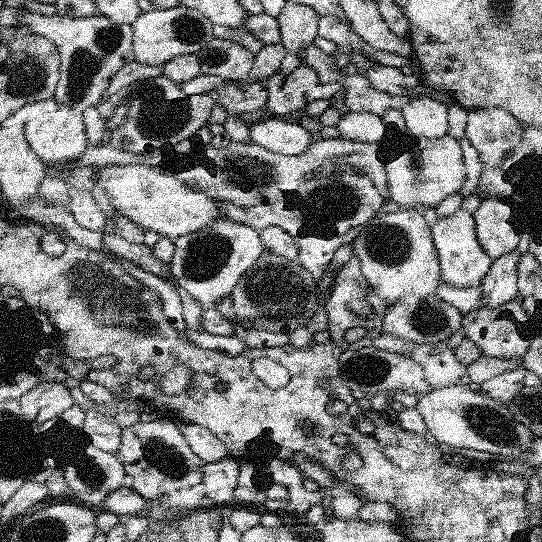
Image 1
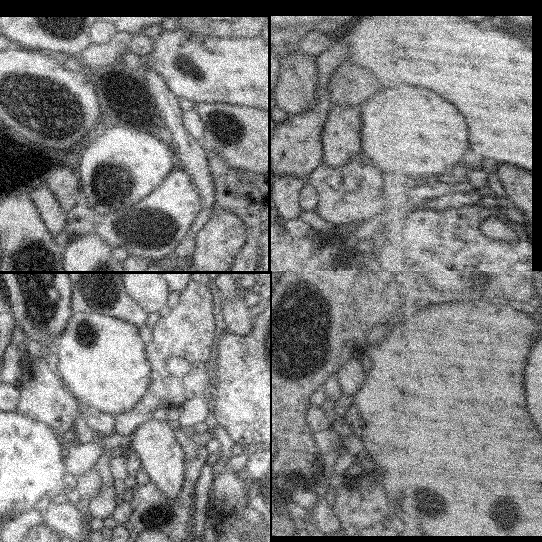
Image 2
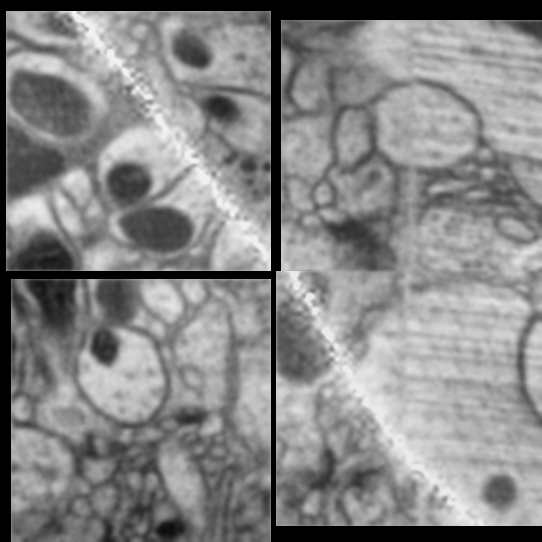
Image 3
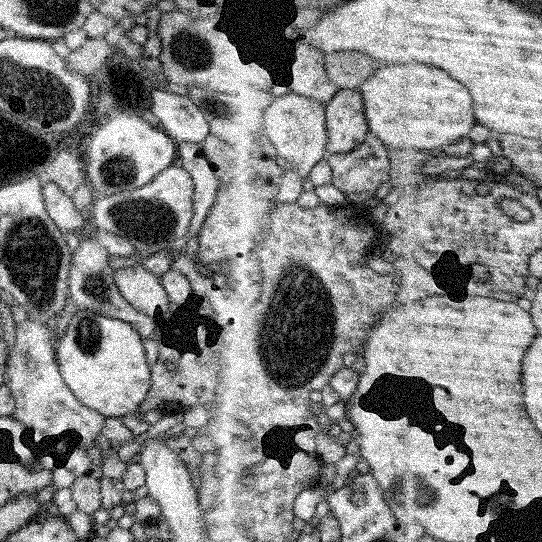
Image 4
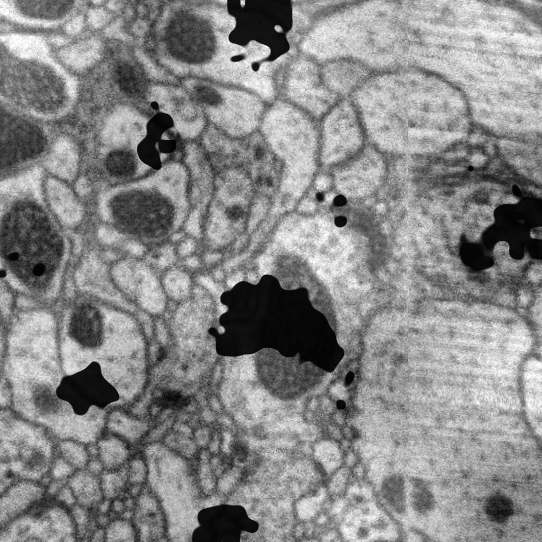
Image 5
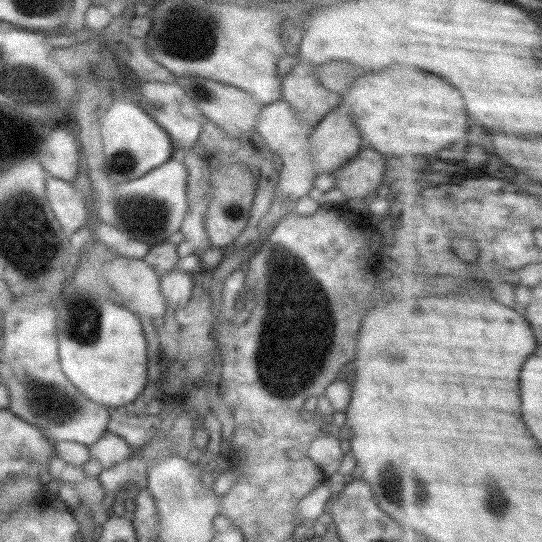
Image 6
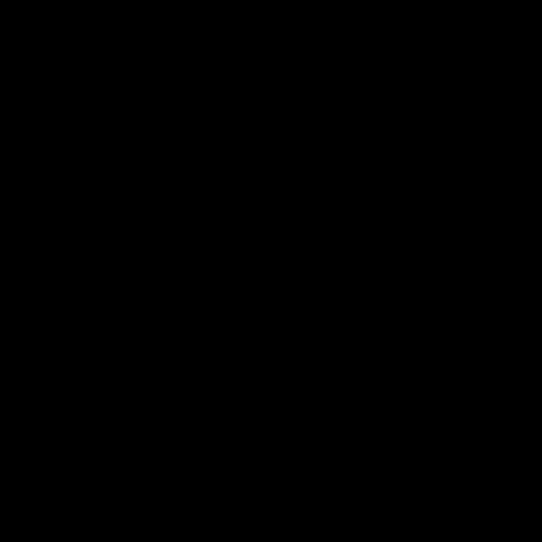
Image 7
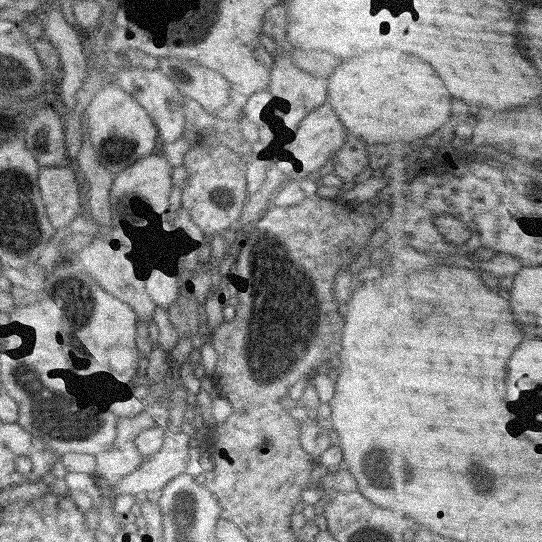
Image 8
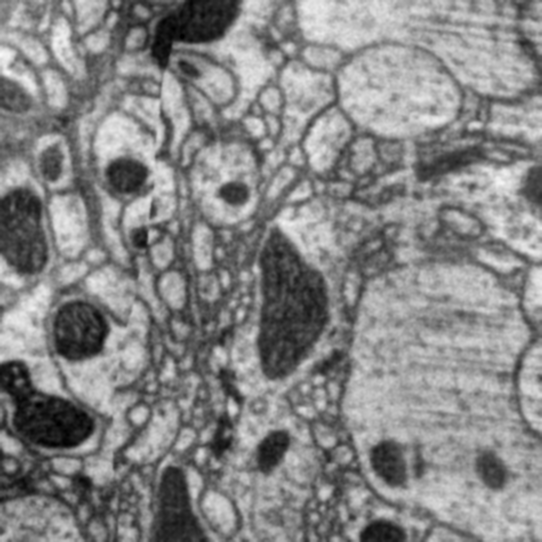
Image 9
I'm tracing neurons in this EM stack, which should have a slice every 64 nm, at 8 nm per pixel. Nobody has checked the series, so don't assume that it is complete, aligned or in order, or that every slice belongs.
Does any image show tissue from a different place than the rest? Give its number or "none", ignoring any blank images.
1

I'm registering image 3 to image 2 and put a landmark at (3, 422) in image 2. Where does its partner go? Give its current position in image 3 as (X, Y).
(21, 435)

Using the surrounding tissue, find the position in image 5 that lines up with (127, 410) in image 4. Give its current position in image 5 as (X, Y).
(128, 403)

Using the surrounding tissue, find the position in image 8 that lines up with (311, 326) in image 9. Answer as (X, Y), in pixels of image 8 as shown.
(298, 329)

